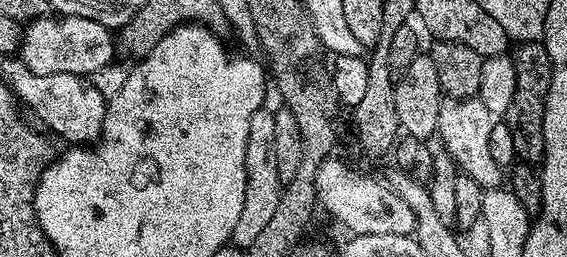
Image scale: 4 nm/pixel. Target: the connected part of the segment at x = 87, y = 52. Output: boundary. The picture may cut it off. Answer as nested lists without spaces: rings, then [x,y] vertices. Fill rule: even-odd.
[[[44,16],[31,20],[24,29],[19,56],[32,73],[71,73],[79,77],[101,71],[117,54],[114,33],[93,19],[78,16]]]

